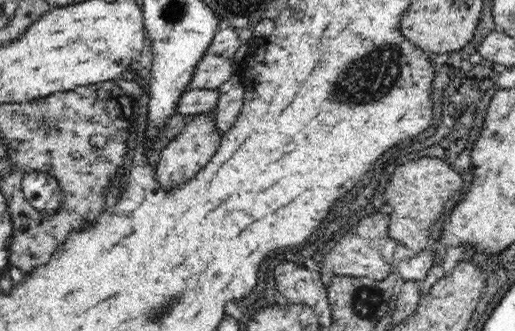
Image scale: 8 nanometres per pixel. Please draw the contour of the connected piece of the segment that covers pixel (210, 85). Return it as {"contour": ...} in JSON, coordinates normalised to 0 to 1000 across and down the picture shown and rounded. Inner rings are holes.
{"contour":[[[400,163],[379,199],[375,236],[363,254],[363,272],[371,269],[421,269],[433,248],[460,227],[452,211],[452,175],[439,175],[425,163]]]}

